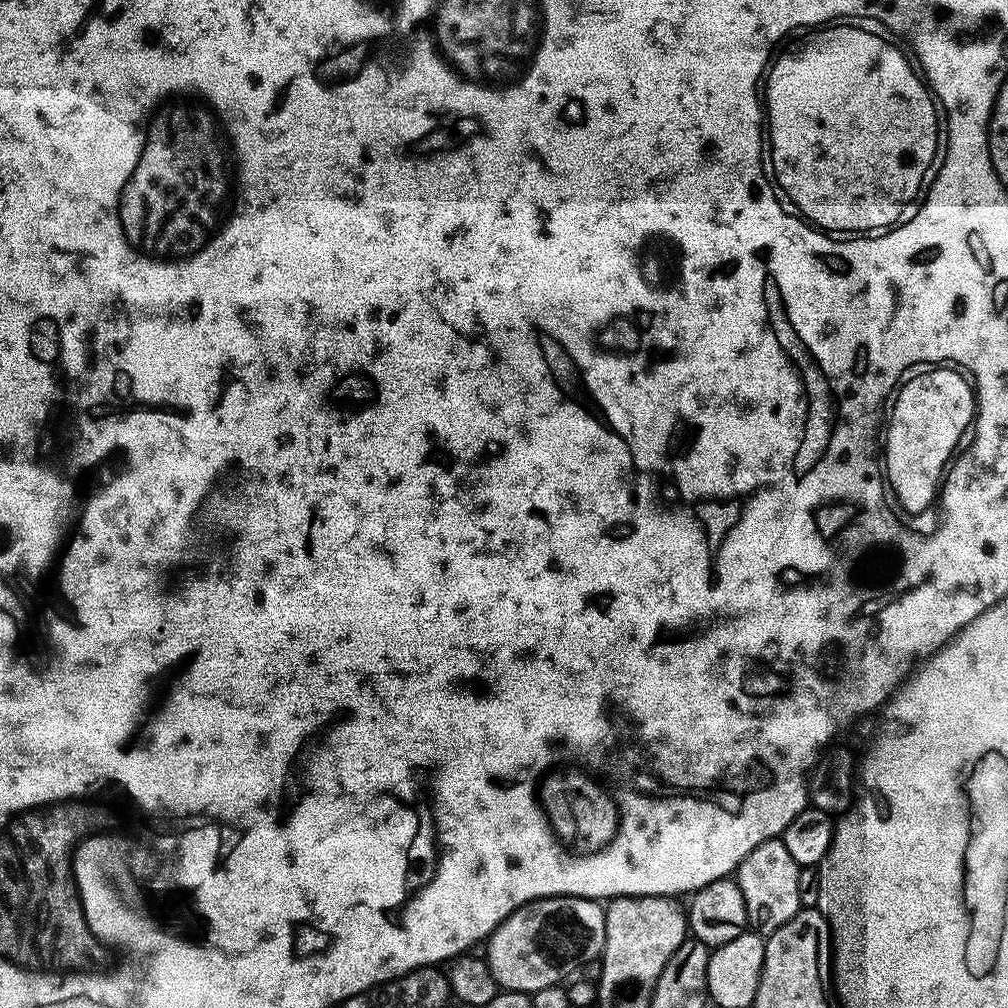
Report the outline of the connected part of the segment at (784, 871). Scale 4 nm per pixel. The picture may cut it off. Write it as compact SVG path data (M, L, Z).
M780 838L754 846L754 850L742 858L734 879L742 890L742 898L746 898L746 914L751 931L767 938L771 932L778 930L778 926L790 922L790 918L794 918L794 914L800 911L802 905L798 898L798 874L801 867L801 864L794 862L790 850L786 850Z

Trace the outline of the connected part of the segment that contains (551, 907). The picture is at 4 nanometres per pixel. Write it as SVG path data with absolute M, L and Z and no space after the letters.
M545 896L543 900L532 900L514 910L486 941L486 959L497 985L510 992L531 994L551 984L560 984L563 976L571 977L584 962L601 959L606 938L604 910L605 905L601 901L581 896Z

